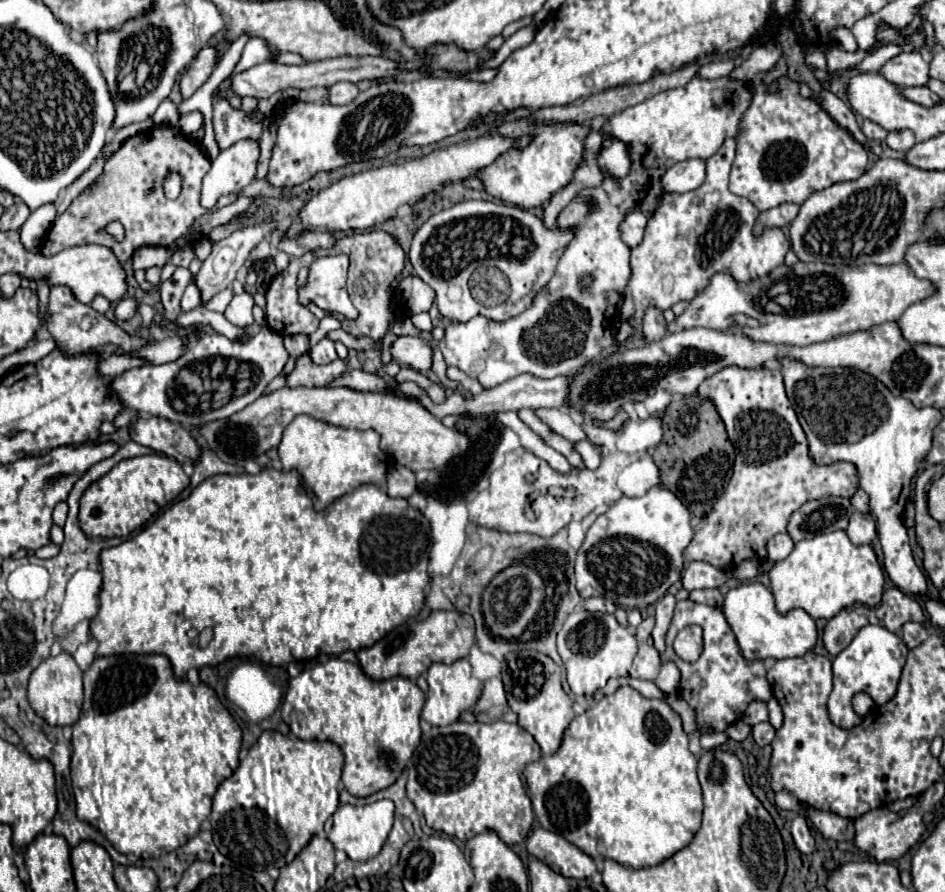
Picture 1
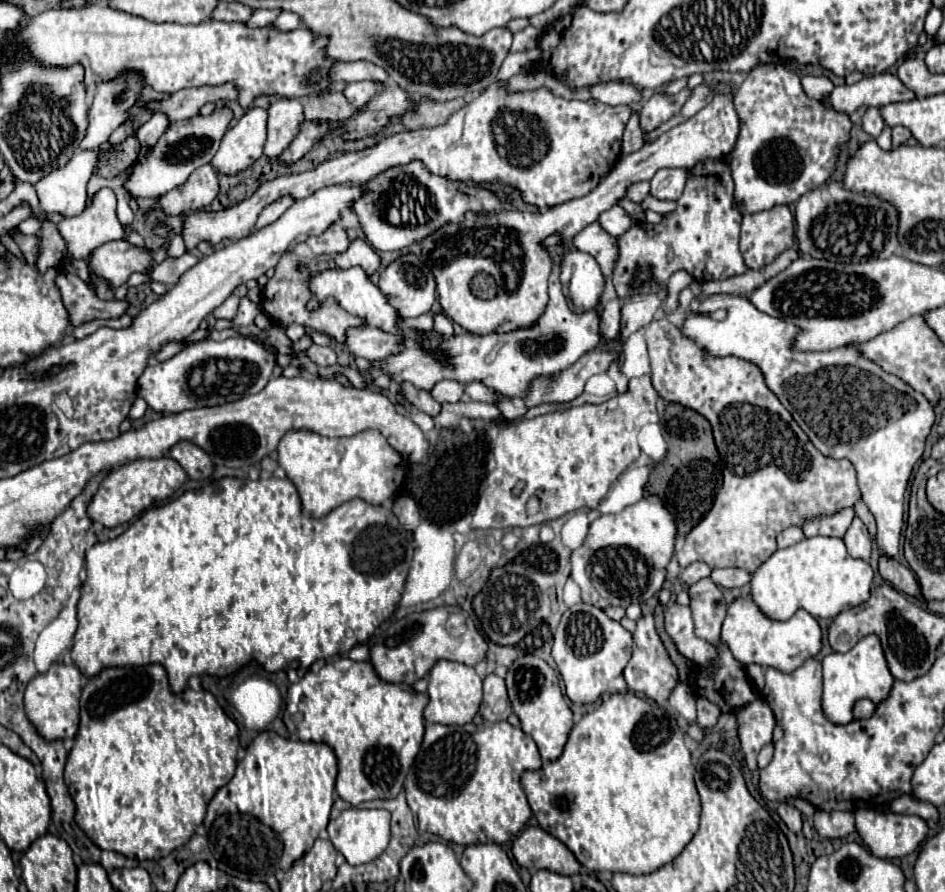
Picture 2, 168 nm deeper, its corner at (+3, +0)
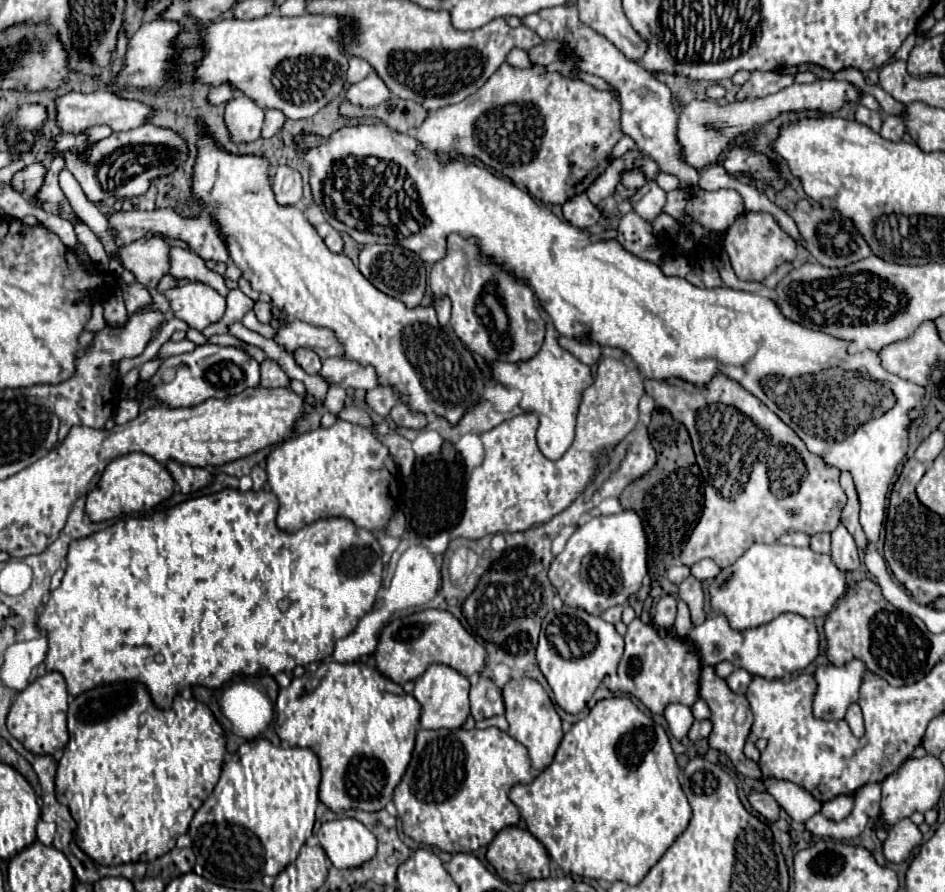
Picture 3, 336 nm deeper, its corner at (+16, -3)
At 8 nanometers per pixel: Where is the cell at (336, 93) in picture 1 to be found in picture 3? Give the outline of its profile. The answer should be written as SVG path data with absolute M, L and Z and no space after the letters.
M372 72L368 78L352 84L346 88L346 100L356 104L356 106L362 106L362 108L374 108L378 104L382 104L388 96L390 96L390 90L386 88L386 84L376 76L376 72Z

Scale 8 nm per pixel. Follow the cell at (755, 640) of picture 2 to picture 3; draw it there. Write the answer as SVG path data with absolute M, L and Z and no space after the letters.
M724 614L708 618L704 624L692 628L688 640L696 644L700 652L700 660L706 666L714 666L722 660L732 662L736 668L748 670L752 676L762 678L782 678L786 674L794 674L804 670L818 656L818 632L812 622L802 618L800 614L780 614L776 620L762 624L750 630L734 630Z

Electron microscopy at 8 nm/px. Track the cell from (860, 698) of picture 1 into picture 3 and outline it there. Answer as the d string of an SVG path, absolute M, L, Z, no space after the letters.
M852 704L848 710L846 710L846 716L844 720L848 722L850 730L854 736L862 736L864 734L864 722L862 722L862 710L858 704Z

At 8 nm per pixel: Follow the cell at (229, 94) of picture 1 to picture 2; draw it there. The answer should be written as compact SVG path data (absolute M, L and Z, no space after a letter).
M283 11L283 13L277 17L277 21L275 21L273 25L277 25L279 29L285 29L285 31L293 31L293 29L297 29L297 27L301 25L301 19L299 19L297 13Z

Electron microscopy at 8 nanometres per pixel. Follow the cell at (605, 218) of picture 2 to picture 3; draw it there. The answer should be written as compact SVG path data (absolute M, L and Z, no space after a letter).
M584 192L574 196L574 198L570 198L568 202L564 202L562 210L564 210L564 218L572 226L582 228L582 230L596 226L604 218L604 212L598 206L594 206Z

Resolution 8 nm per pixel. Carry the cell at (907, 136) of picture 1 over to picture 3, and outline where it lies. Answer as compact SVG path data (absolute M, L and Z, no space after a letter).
M884 116L884 124L882 124L882 130L880 130L882 138L898 142L898 140L904 138L904 134L906 134L904 122L898 116Z

